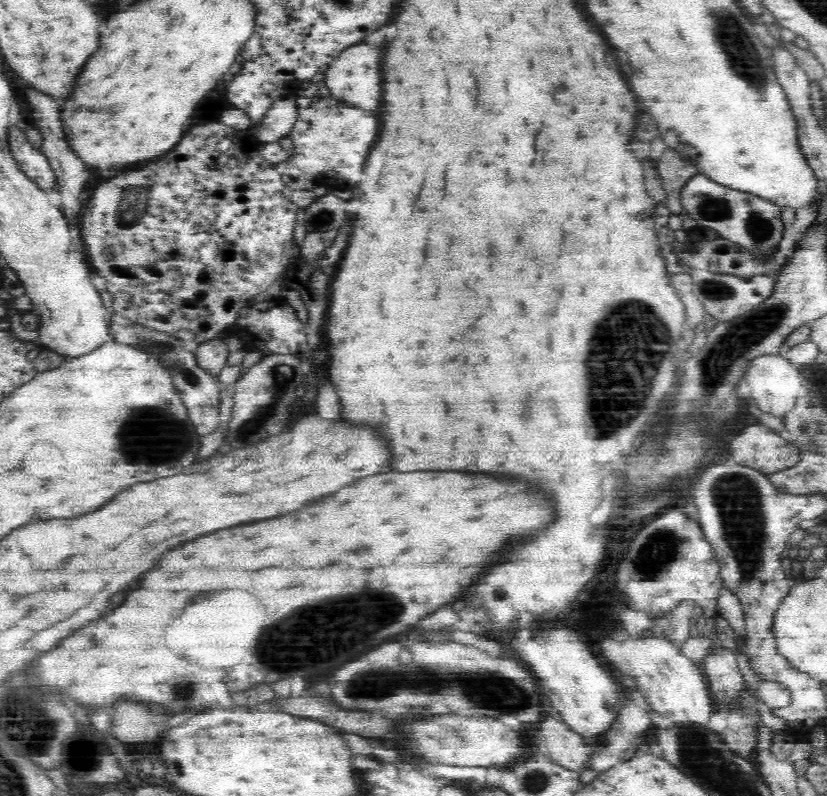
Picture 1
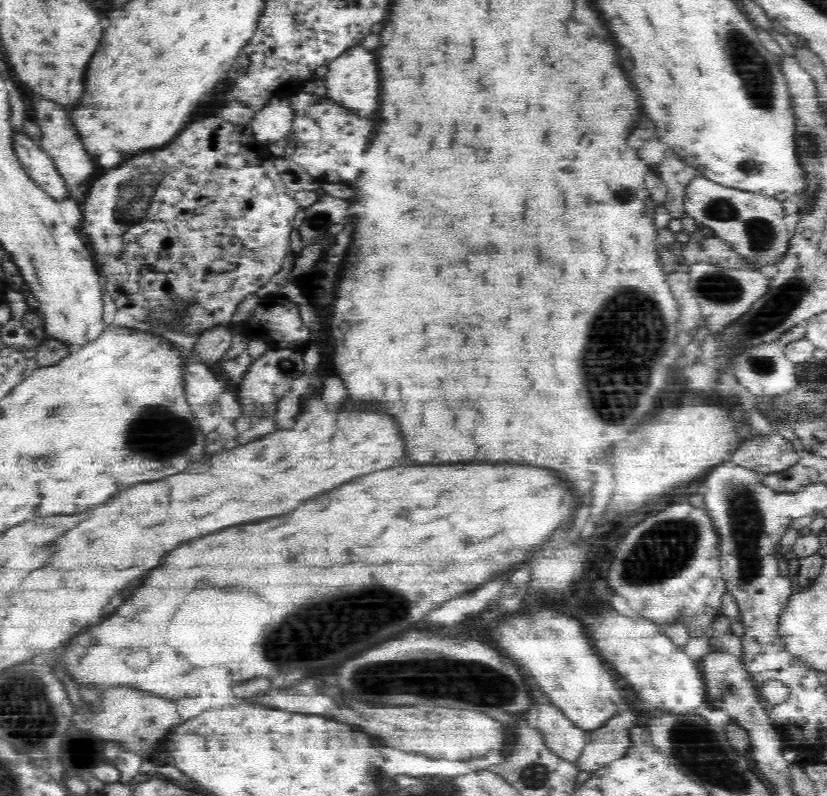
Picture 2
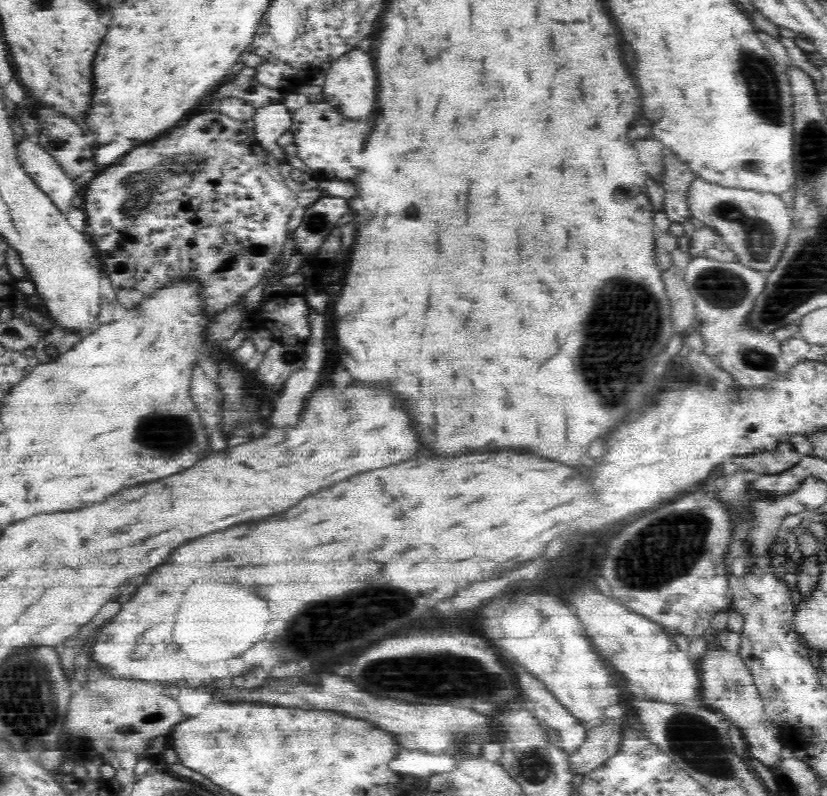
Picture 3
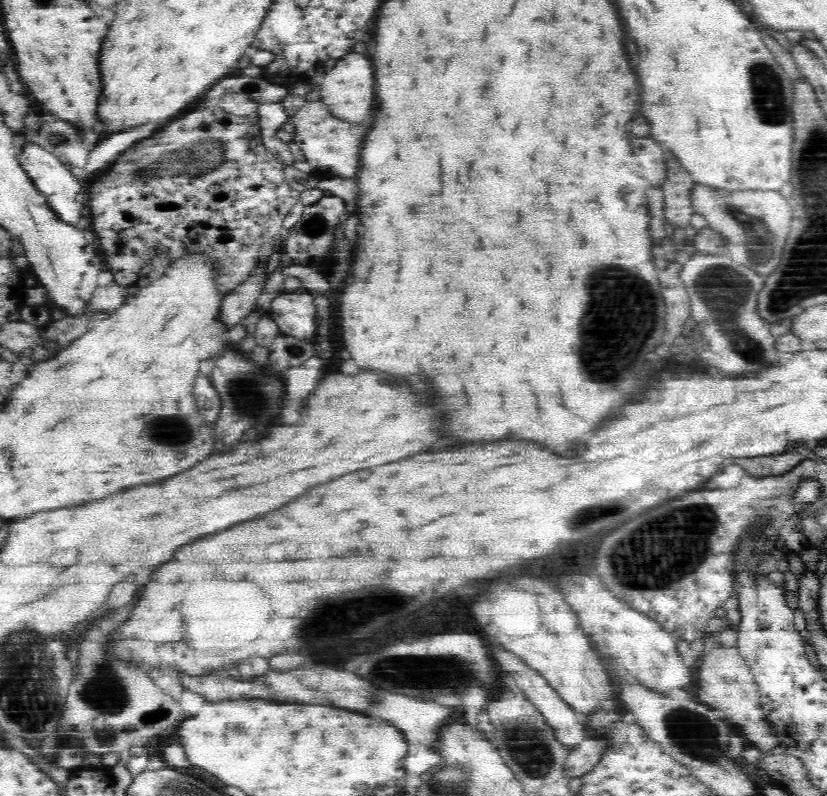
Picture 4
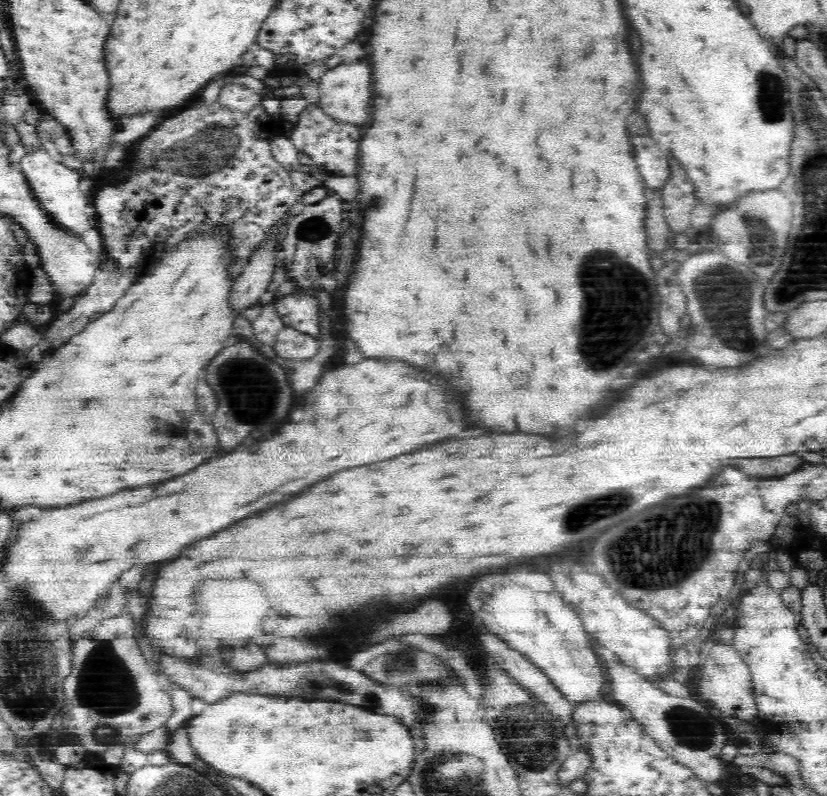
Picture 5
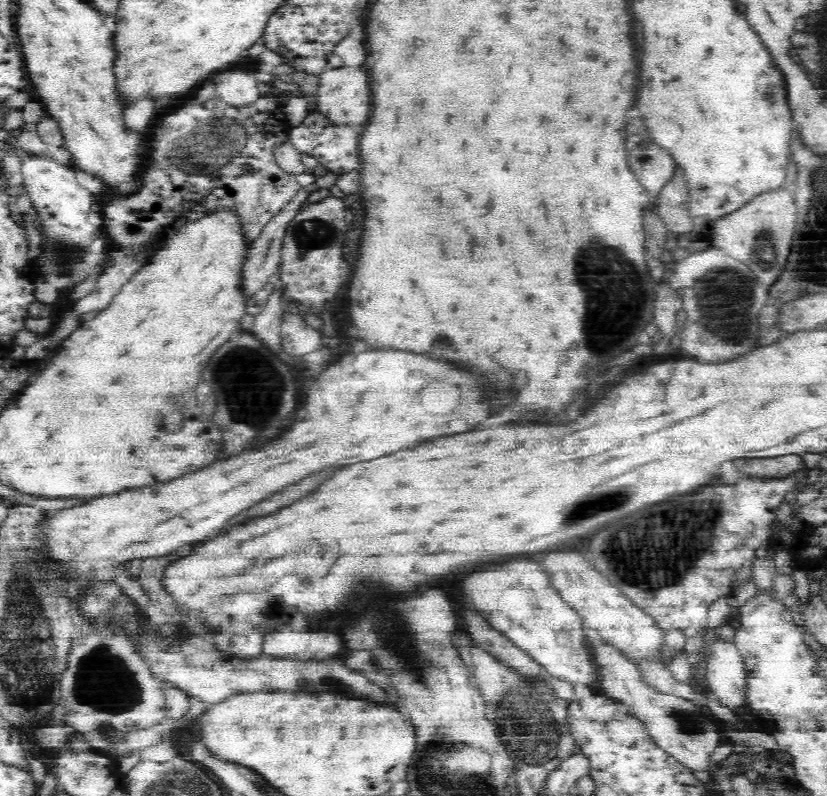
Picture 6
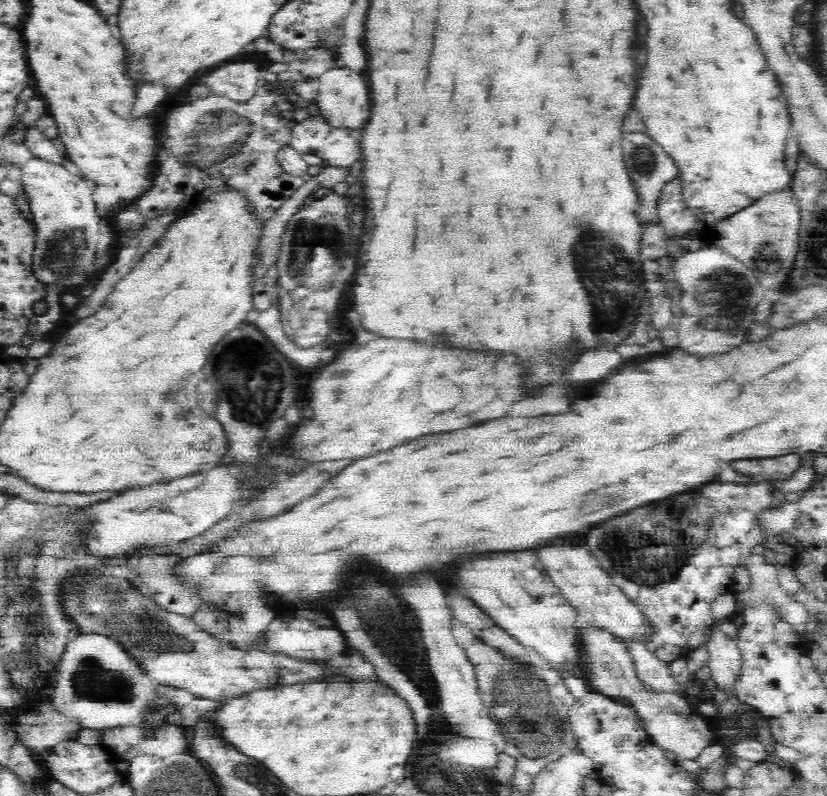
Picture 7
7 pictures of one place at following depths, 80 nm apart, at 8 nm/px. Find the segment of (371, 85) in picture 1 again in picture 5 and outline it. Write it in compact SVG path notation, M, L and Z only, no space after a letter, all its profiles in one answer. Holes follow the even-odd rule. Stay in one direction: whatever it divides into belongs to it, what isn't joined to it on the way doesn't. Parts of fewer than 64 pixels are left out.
M366 62L356 64L342 64L324 74L324 66L319 66L320 78L313 78L312 88L320 88L318 96L312 94L314 100L320 98L316 104L336 122L350 122L350 124L364 124L372 116L372 90L370 90L370 66Z

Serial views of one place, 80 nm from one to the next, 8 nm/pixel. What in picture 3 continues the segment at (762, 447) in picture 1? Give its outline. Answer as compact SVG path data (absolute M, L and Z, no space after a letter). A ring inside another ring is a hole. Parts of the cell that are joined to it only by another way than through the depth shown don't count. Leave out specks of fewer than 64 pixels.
M784 442L780 446L780 450L762 452L762 454L752 456L740 456L734 460L734 464L740 464L746 470L752 470L758 474L775 475L798 465L803 457L791 447L789 442Z

